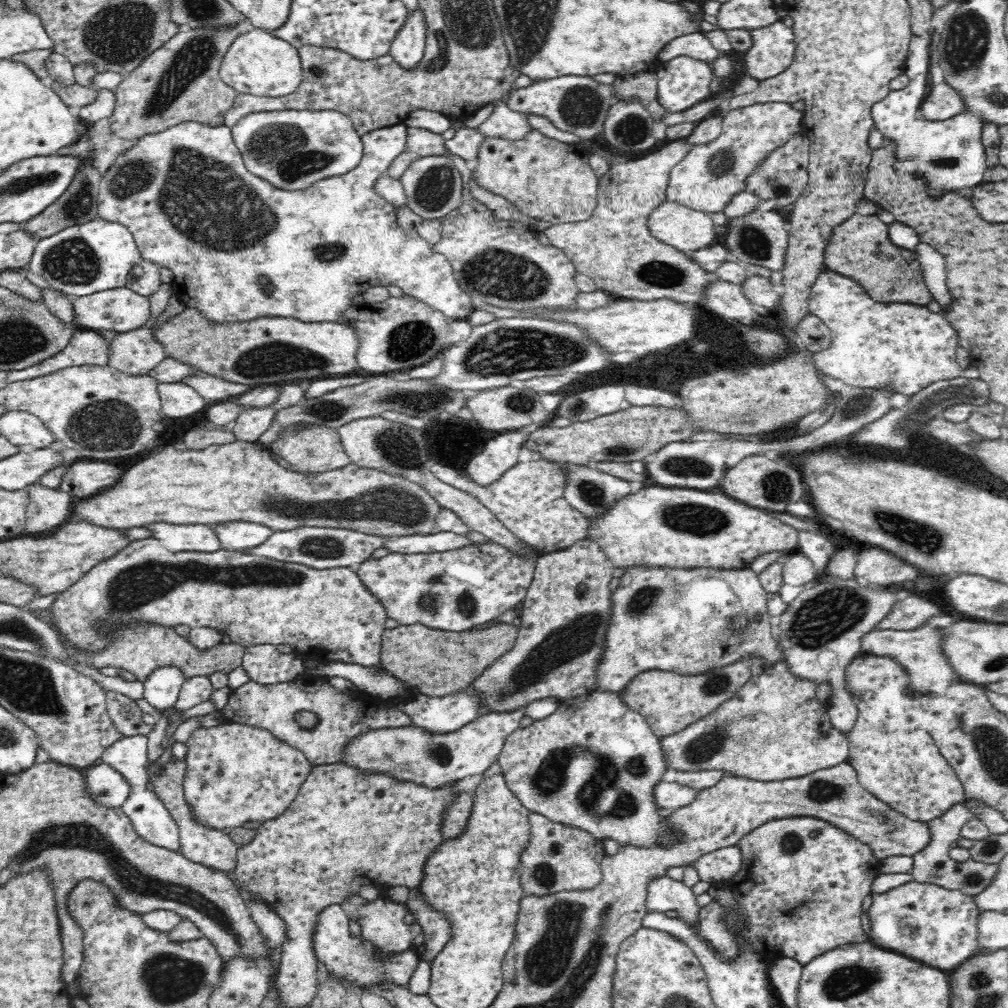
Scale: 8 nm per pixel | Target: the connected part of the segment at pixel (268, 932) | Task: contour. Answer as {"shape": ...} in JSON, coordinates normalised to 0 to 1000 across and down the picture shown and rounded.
{"shape":[[[244,895],[249,910],[265,932],[265,937],[280,938],[286,932],[285,917],[277,911],[263,895]]]}

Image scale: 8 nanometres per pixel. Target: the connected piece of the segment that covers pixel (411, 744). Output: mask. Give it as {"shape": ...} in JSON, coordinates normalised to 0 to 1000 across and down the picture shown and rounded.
{"shape":[[[521,701],[512,702],[506,706],[494,706],[493,704],[482,704],[450,726],[427,726],[408,717],[397,722],[367,722],[357,727],[339,742],[339,750],[333,757],[350,760],[362,768],[362,770],[373,770],[381,768],[387,770],[397,777],[413,777],[425,783],[438,783],[446,781],[458,772],[470,769],[478,769],[487,759],[492,756],[496,744],[504,729],[516,722],[516,714],[521,710]]]}

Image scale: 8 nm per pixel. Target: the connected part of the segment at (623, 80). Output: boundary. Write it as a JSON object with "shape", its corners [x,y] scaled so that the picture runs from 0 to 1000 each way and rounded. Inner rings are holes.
{"shape":[[[633,71],[631,73],[613,74],[609,81],[609,88],[613,90],[610,97],[634,97],[634,100],[646,111],[646,115],[653,119],[662,109],[655,105],[652,93],[652,73]]]}

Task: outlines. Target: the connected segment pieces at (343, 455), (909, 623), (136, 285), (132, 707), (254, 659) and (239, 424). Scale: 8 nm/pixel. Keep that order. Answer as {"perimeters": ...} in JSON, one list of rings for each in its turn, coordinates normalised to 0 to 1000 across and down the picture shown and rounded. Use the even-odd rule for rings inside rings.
{"perimeters":[[[[292,421],[292,423],[276,429],[276,435],[270,437],[266,445],[274,459],[297,469],[325,468],[349,459],[334,428],[318,421]]],[[[905,589],[887,599],[883,609],[873,616],[873,624],[907,625],[925,612],[937,610],[936,606],[929,598]]],[[[143,256],[131,264],[124,282],[129,289],[145,295],[157,290],[161,284],[159,265]]],[[[106,686],[105,698],[113,720],[124,732],[135,729],[143,729],[146,732],[154,721],[153,718],[149,719],[141,713],[143,707],[135,695],[117,687]]],[[[271,639],[245,642],[239,661],[247,675],[261,680],[283,678],[302,669],[300,654],[278,648]]],[[[270,404],[242,405],[229,422],[232,434],[236,438],[254,438],[268,425],[272,414]]]]}

